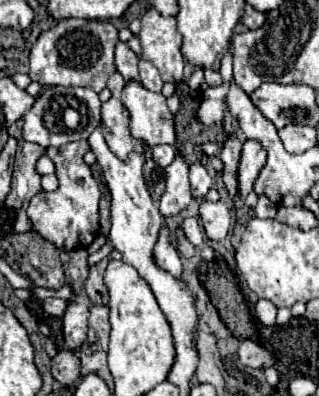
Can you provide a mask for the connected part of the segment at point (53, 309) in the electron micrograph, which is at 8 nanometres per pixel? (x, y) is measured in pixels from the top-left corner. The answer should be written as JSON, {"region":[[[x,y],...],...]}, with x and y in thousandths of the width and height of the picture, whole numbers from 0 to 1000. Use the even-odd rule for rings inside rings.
{"region":[[[138,755],[138,760],[132,760],[132,775],[138,775],[144,795],[194,801],[201,785],[207,785],[207,775],[213,775],[213,765],[194,760],[194,755]]]}

